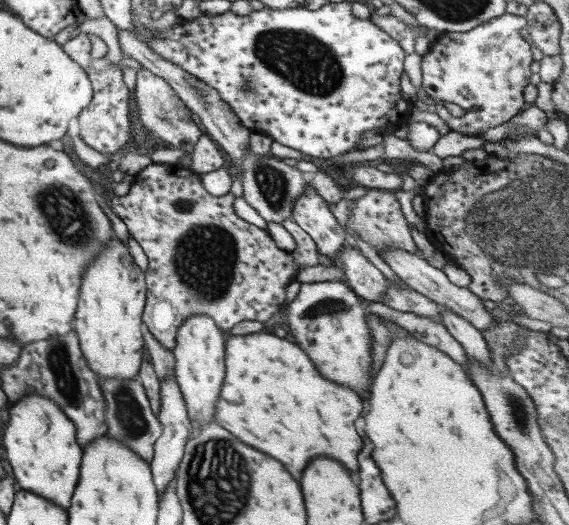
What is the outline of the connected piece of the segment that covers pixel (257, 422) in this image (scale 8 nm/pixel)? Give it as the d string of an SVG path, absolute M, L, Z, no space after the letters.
M261 331L253 334L243 334L243 336L230 336L229 339L224 342L225 378L223 378L221 388L219 388L219 398L217 398L215 404L213 419L221 428L225 428L227 432L231 432L231 434L233 434L237 440L241 440L243 444L247 444L247 446L251 446L251 448L255 448L255 450L259 450L259 452L263 452L263 454L275 458L275 460L281 462L283 466L287 466L285 470L287 470L295 480L299 480L299 468L301 468L301 472L303 472L303 466L307 466L309 460L313 460L313 458L317 458L317 456L325 456L325 458L337 460L343 468L347 468L349 472L355 472L355 470L358 470L357 460L355 460L357 456L355 456L355 454L359 452L359 448L362 447L362 444L359 434L355 434L353 422L355 422L355 418L359 416L359 412L361 412L361 408L363 408L363 402L359 400L359 396L357 396L355 392L351 392L351 387L339 386L339 384L335 384L335 382L325 380L325 378L317 372L317 368L313 366L313 362L307 360L307 356L305 356L305 352L303 352L301 348L297 348L297 346L291 344L291 342L279 342L279 340L281 340L280 337Z

